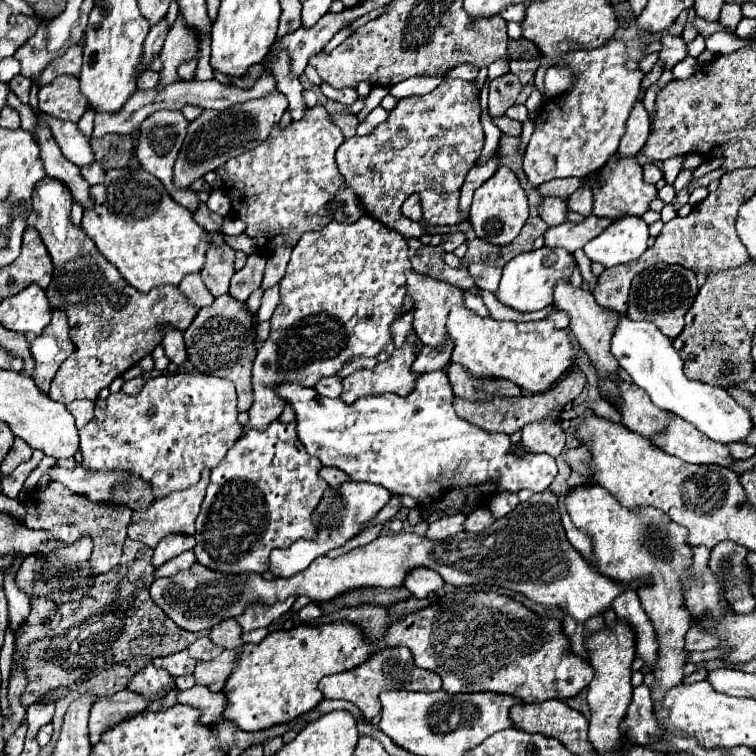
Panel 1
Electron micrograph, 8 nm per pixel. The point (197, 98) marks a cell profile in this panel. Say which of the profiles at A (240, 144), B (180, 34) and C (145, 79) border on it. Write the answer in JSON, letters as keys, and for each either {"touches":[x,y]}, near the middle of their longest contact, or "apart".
{"A":{"touches":[239,102]},"B":{"touches":[169,82]},"C":{"touches":[148,89]}}

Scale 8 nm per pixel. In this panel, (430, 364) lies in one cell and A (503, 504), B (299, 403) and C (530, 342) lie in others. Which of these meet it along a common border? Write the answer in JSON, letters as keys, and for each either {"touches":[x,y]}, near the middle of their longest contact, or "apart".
{"A":"apart","B":{"touches":[432,371]},"C":{"touches":[454,346]}}

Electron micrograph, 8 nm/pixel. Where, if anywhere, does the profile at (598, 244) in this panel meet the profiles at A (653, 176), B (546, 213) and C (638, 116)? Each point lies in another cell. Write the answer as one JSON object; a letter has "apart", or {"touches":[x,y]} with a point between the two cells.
{"A":"apart","B":"apart","C":"apart"}

